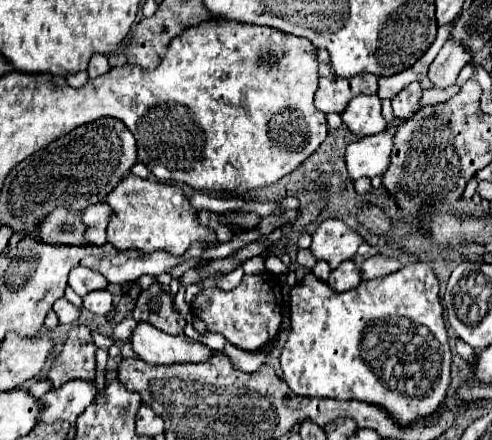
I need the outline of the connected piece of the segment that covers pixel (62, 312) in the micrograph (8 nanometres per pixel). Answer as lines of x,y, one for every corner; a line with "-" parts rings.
60,298
54,302
52,310
56,312
60,324
74,324
80,318
80,308
72,306
70,302
66,302
66,298

